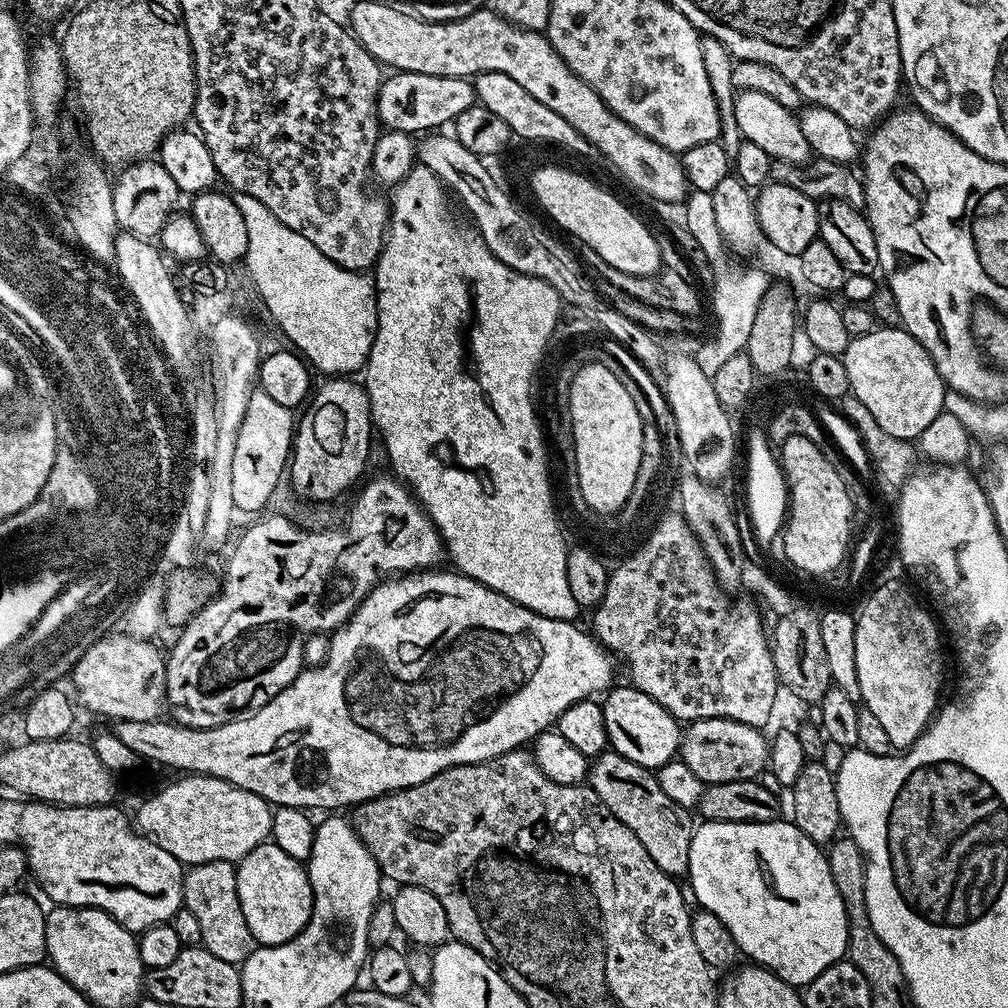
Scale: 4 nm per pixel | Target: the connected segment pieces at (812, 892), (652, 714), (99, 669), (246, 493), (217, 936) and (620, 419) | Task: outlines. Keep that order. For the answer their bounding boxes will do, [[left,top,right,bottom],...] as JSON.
[[687,818,848,986],[602,686,681,770],[72,634,166,722],[233,398,294,513],[183,860,254,966],[569,364,643,514]]

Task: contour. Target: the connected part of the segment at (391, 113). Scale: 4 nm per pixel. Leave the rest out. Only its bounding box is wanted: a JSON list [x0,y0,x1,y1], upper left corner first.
[376,71,477,134]

